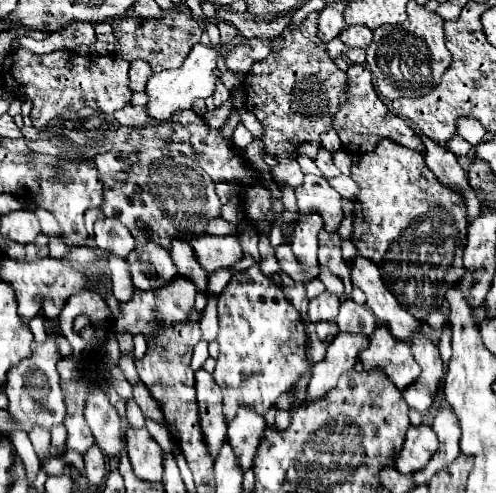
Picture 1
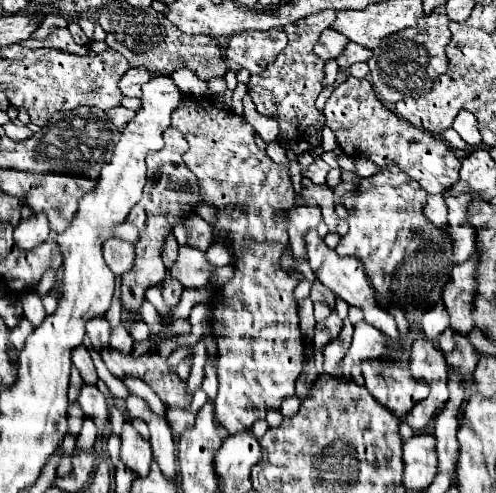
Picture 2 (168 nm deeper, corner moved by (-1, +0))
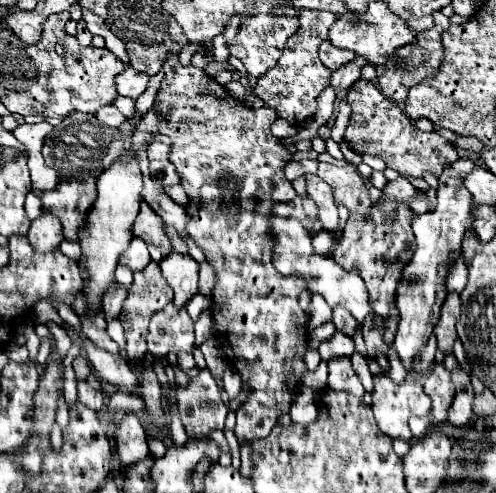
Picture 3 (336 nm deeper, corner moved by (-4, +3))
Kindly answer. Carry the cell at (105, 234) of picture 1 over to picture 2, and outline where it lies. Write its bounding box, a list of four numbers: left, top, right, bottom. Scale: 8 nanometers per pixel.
[103,239,135,275]

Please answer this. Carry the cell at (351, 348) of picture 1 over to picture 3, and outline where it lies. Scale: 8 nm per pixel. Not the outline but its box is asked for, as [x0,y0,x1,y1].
[362,158,474,372]

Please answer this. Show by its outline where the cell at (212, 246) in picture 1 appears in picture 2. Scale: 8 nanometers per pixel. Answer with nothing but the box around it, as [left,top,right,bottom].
[169,247,215,289]

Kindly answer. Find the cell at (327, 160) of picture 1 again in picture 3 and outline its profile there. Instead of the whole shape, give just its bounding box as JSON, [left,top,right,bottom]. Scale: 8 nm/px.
[284,160,308,180]

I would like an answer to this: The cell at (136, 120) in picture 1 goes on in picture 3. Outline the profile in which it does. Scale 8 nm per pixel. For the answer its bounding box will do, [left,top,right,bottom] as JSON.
[96,106,126,128]

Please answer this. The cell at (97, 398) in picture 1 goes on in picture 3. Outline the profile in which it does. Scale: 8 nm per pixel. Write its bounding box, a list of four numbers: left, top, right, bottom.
[78,380,104,412]

